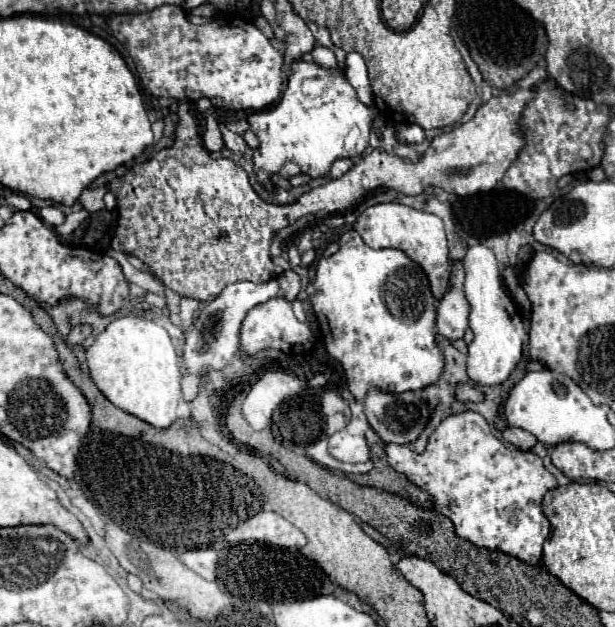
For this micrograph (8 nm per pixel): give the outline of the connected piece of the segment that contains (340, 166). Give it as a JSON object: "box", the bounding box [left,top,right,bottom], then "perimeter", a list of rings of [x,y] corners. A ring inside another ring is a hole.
{"box":[328,160,352,180],"perimeter":[[[336,160],[336,162],[332,164],[332,168],[330,168],[328,178],[330,178],[330,180],[340,178],[342,174],[346,174],[346,172],[348,172],[348,168],[350,168],[350,166],[352,166],[352,160]]]}

